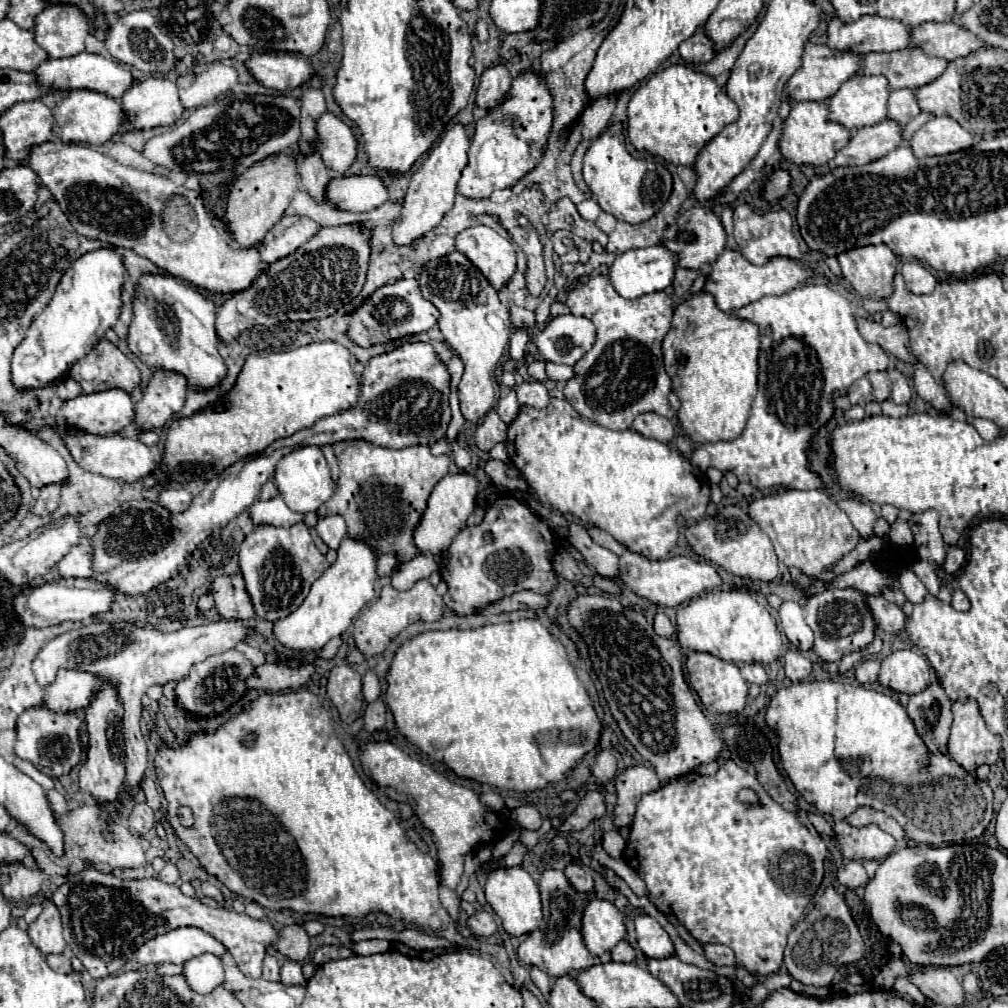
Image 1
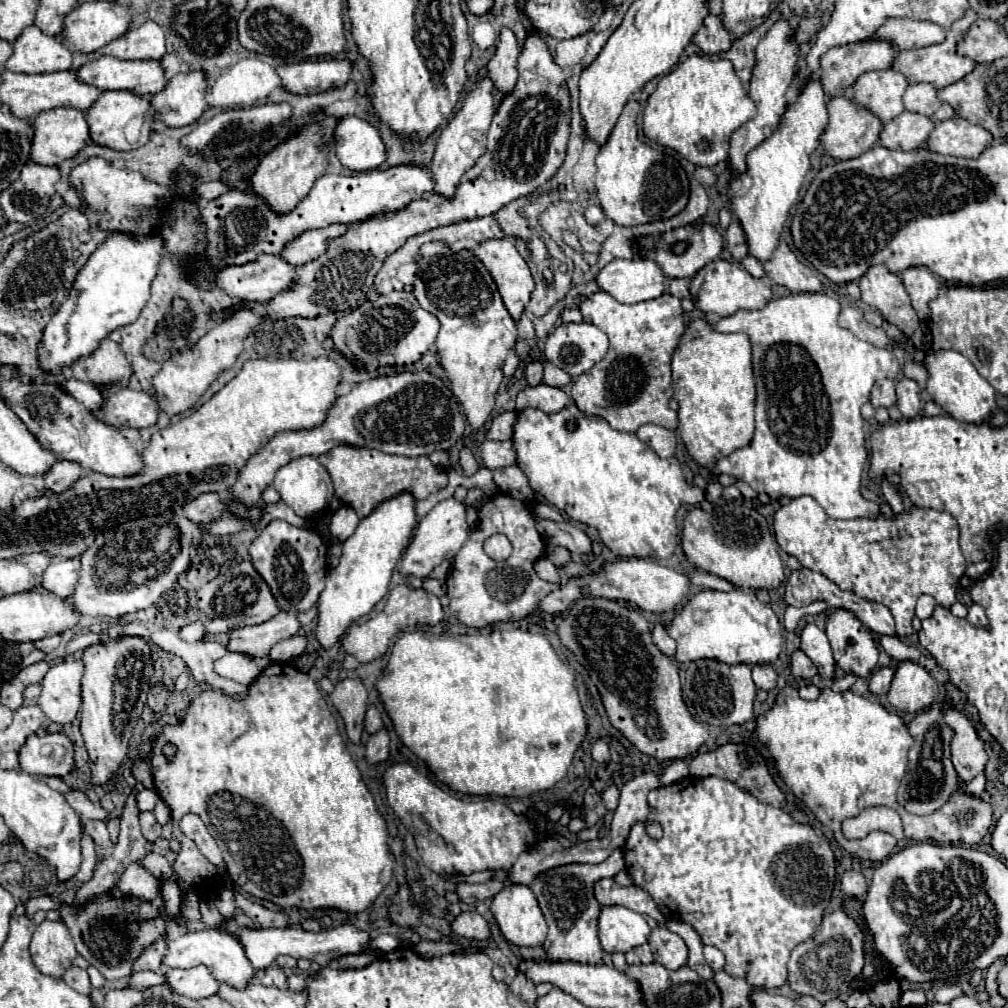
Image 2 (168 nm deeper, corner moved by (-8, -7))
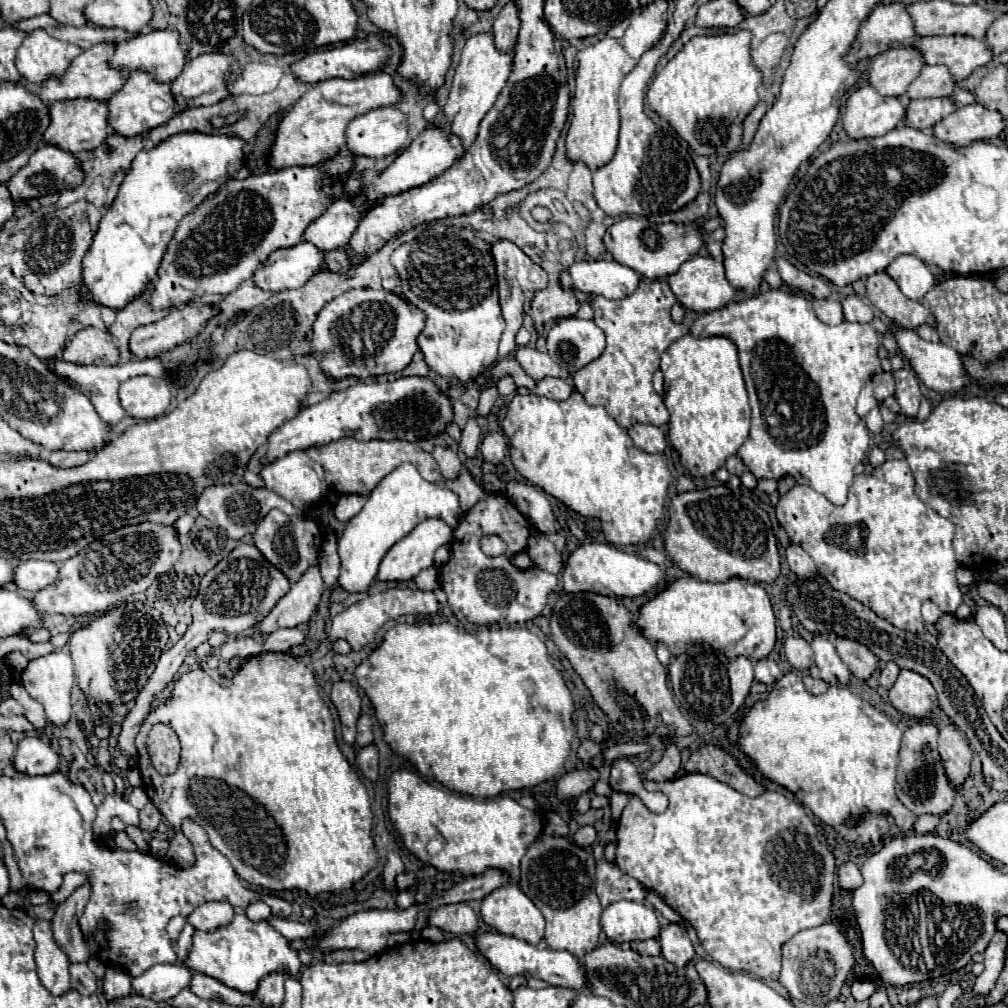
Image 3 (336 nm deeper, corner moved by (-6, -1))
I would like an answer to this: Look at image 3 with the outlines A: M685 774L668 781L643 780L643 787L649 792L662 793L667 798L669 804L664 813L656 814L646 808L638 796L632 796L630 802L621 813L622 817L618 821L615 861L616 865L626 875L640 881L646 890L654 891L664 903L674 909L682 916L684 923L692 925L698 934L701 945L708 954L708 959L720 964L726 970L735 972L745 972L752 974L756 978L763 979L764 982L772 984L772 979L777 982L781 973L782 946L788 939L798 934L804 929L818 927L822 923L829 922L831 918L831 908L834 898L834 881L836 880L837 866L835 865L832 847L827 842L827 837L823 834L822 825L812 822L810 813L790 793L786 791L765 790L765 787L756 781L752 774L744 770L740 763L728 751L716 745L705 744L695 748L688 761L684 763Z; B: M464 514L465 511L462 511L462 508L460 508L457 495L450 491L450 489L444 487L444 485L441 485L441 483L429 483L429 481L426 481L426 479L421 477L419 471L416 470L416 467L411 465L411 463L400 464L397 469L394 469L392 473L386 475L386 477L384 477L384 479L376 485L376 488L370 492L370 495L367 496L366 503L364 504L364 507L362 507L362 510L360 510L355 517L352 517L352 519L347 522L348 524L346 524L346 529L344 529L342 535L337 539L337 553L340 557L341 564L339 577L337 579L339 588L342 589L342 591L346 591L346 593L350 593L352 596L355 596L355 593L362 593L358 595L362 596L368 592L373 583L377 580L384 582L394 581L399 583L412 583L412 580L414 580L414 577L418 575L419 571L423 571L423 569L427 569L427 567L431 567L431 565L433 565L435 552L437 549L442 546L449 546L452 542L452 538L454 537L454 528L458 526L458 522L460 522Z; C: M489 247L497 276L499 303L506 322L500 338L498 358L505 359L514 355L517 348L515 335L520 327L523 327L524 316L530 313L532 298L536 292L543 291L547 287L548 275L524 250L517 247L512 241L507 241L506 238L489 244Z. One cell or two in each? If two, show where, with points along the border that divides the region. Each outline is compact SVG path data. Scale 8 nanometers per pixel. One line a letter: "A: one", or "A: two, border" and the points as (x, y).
A: two, border (686, 773), (702, 772), (709, 774), (748, 796), (756, 796), (764, 789)
B: two, border (453, 528), (439, 516), (430, 516), (422, 519), (383, 556), (379, 562), (377, 579)
C: one

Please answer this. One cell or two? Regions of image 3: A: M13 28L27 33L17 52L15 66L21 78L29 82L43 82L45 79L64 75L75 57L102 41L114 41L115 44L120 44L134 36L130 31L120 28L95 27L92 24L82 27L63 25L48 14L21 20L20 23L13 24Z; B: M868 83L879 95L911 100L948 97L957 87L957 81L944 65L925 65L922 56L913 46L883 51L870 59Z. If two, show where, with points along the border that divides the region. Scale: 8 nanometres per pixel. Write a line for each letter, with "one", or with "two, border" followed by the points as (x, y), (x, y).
A: two, border (27, 34), (31, 30), (42, 29), (55, 38), (74, 43), (82, 50)
B: two, border (925, 65), (907, 86), (905, 96)

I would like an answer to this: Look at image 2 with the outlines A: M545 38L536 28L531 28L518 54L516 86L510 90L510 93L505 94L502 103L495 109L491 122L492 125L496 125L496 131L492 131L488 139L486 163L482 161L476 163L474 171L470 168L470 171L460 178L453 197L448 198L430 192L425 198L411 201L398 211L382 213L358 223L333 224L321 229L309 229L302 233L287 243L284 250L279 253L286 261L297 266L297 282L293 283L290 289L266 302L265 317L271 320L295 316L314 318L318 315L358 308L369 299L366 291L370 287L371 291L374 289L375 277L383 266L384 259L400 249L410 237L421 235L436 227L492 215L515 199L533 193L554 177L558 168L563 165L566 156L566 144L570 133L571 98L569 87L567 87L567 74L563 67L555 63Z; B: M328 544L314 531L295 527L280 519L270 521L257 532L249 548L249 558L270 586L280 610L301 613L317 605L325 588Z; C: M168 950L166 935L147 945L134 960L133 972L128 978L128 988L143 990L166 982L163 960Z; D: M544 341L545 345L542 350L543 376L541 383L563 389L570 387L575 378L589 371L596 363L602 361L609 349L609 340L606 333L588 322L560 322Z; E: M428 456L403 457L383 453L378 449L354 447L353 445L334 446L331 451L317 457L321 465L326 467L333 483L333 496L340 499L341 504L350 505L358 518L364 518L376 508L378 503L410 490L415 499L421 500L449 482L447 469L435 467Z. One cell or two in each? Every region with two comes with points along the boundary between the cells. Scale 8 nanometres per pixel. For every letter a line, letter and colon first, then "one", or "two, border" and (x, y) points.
A: two, border (349, 224), (343, 234), (336, 236), (328, 243), (323, 253), (297, 266)
B: one
C: two, border (133, 971), (150, 970), (163, 973)
D: two, border (543, 359), (549, 360), (573, 379)
E: one

